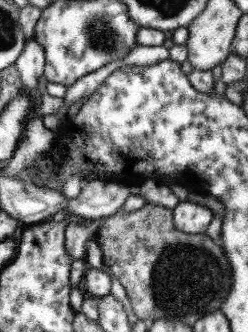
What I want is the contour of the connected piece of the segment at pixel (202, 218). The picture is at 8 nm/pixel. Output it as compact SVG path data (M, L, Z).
M186 200L178 202L171 211L174 213L175 227L185 234L204 234L214 217L205 206Z

